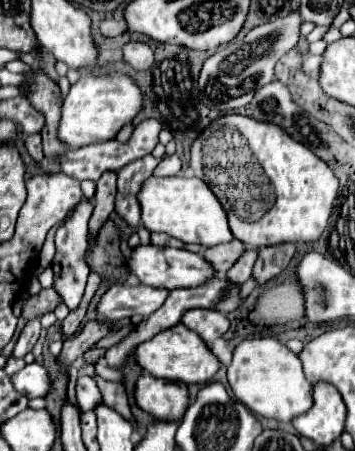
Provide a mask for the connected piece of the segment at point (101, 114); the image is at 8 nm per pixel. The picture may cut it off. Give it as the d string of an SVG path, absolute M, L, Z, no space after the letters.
M85 73L75 85L71 85L69 93L63 99L57 139L71 149L113 139L127 121L133 121L139 109L141 109L141 91L131 77L123 73L111 75Z

